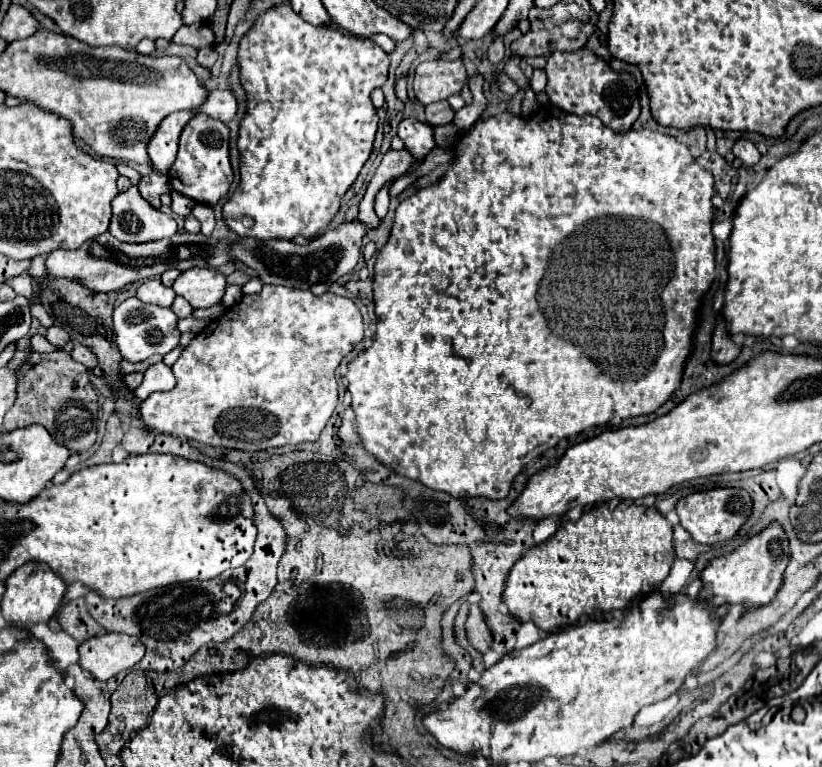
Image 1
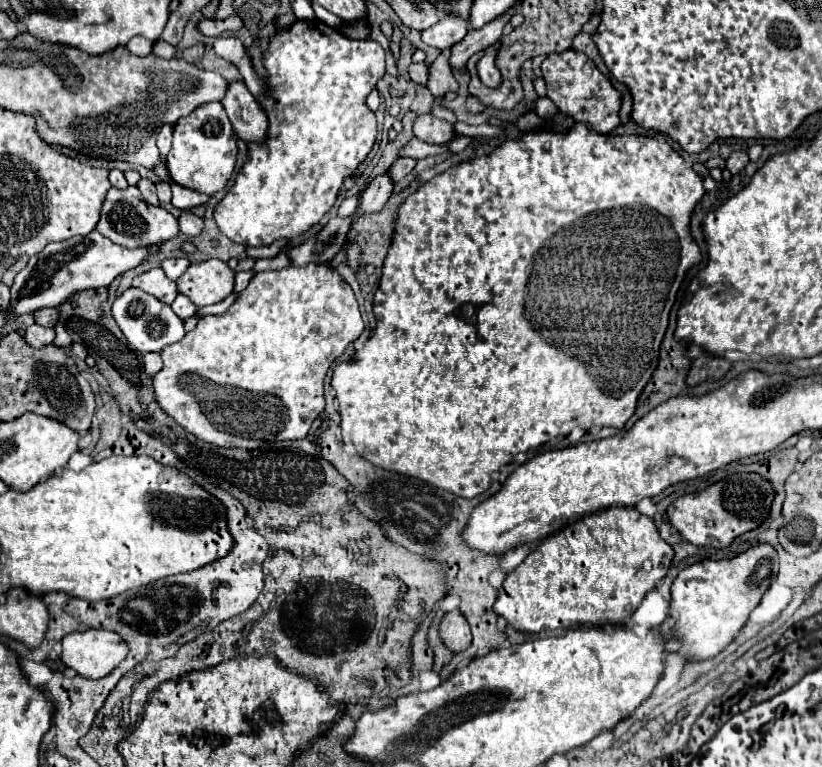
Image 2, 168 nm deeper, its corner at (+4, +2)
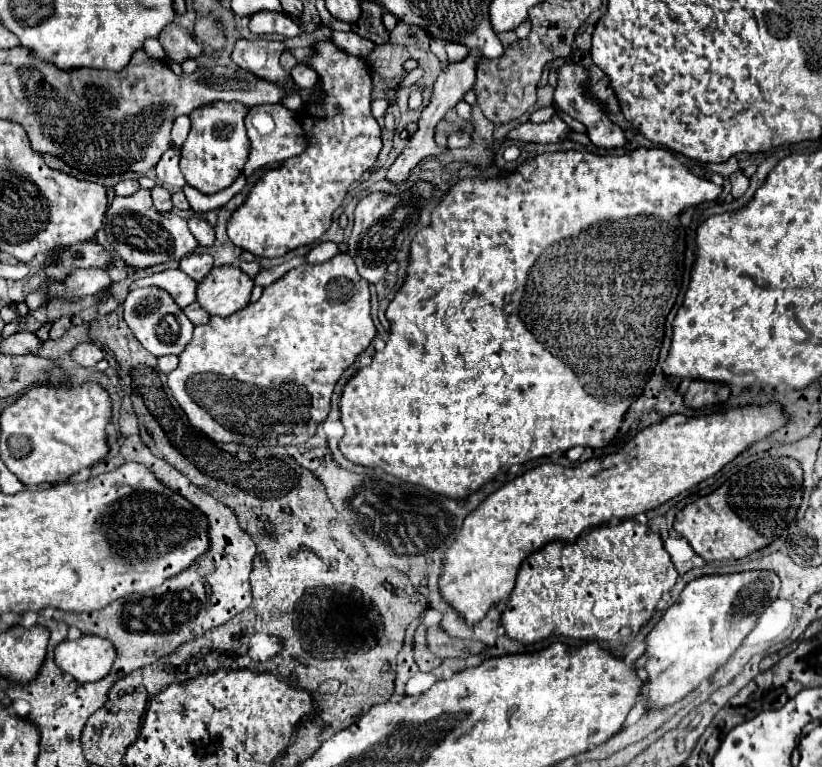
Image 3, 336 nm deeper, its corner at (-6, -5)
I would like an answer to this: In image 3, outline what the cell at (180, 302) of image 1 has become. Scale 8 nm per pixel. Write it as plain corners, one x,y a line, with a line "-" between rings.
197,301
191,303
191,305
187,305
187,307
183,309
183,313
189,317
189,321
191,321
193,325
203,325
203,323
209,321
209,315
197,305

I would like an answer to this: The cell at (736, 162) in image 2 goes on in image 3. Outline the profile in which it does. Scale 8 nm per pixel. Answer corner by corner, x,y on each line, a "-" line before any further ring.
735,171
729,179
731,179
731,185
733,185
733,189
731,189
733,197
741,197
749,187
749,177
745,177
743,171

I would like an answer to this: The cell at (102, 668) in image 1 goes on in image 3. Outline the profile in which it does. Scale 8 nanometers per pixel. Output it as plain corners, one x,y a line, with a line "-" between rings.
81,635
77,641
63,641
55,649
55,663
81,683
107,677
115,663
115,647
97,635

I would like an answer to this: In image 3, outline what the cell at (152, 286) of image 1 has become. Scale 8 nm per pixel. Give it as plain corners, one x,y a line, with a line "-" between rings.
167,269
167,271
161,271
161,273
149,275
149,277
139,277
133,285
130,285
130,290
139,287
151,287
151,285
161,287
167,293
171,293
171,297
175,299
175,303
181,309
195,301
197,283
191,277
187,277
183,271
179,271
179,269

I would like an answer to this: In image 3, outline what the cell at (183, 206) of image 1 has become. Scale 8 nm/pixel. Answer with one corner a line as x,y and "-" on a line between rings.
239,175
237,181
231,187
227,187
219,193
213,193
213,195
205,195
205,193
197,191
195,187
191,187
191,185
185,185
183,193
185,193
185,197
187,197
187,201
189,201
189,205
195,213
207,213
207,211
215,211
215,209
223,207
243,187
245,187
245,175

